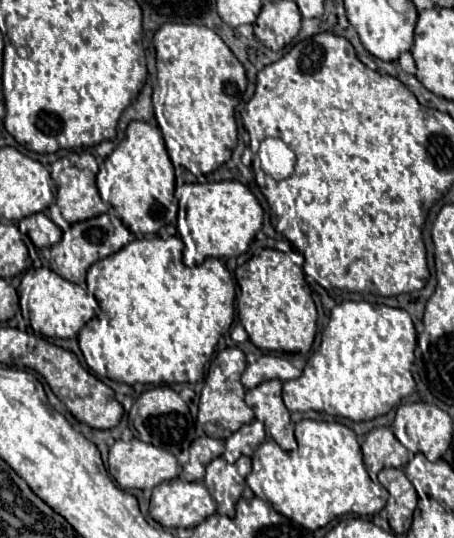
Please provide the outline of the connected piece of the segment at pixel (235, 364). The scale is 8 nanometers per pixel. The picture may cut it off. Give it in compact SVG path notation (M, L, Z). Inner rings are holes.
M228 347L220 351L216 359L210 363L210 369L204 379L204 387L200 395L200 411L198 411L198 423L202 425L208 437L226 439L242 425L254 421L254 411L244 403L244 385L240 383L240 375L244 373L244 369L246 369L246 357L238 347Z

